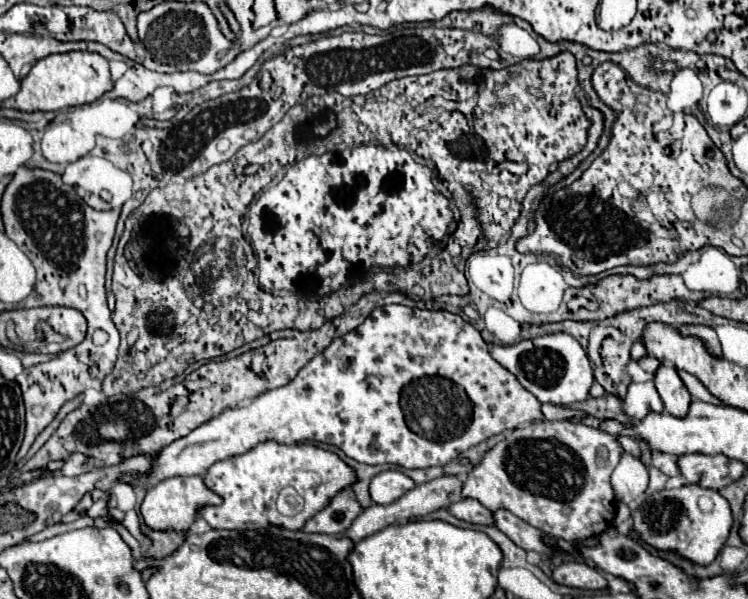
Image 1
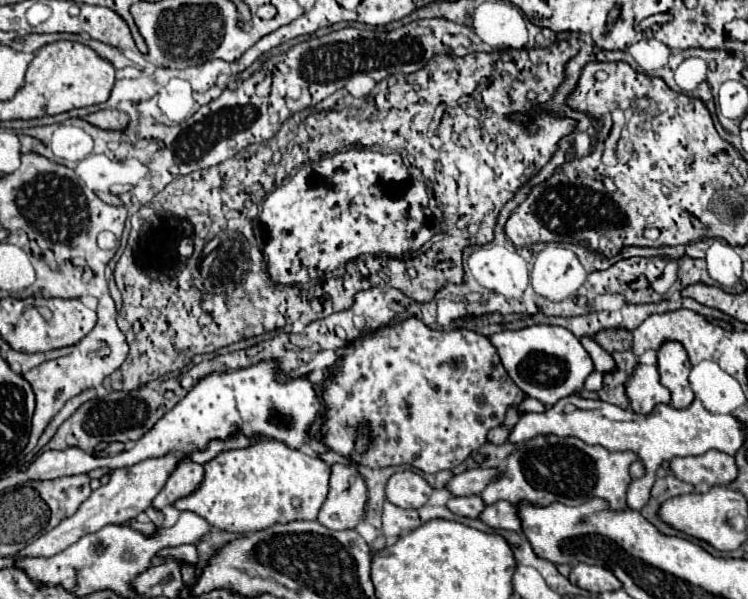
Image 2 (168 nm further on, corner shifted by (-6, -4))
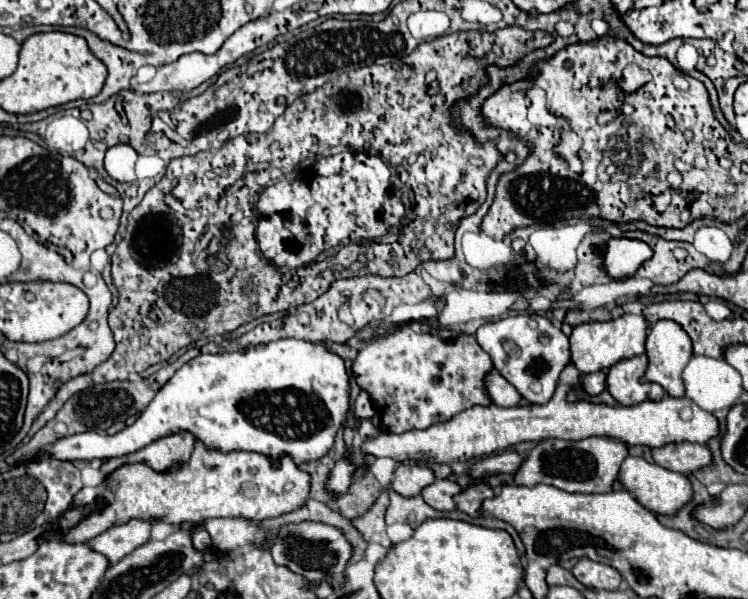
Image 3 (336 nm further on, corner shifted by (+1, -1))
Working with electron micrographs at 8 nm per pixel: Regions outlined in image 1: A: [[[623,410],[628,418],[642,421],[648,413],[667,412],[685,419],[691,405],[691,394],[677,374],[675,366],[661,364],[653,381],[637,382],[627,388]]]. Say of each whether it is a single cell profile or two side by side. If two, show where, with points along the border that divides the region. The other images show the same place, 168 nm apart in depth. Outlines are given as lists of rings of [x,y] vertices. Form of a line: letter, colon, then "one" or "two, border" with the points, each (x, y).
A: two, border (653, 381), (659, 396), (665, 411)

